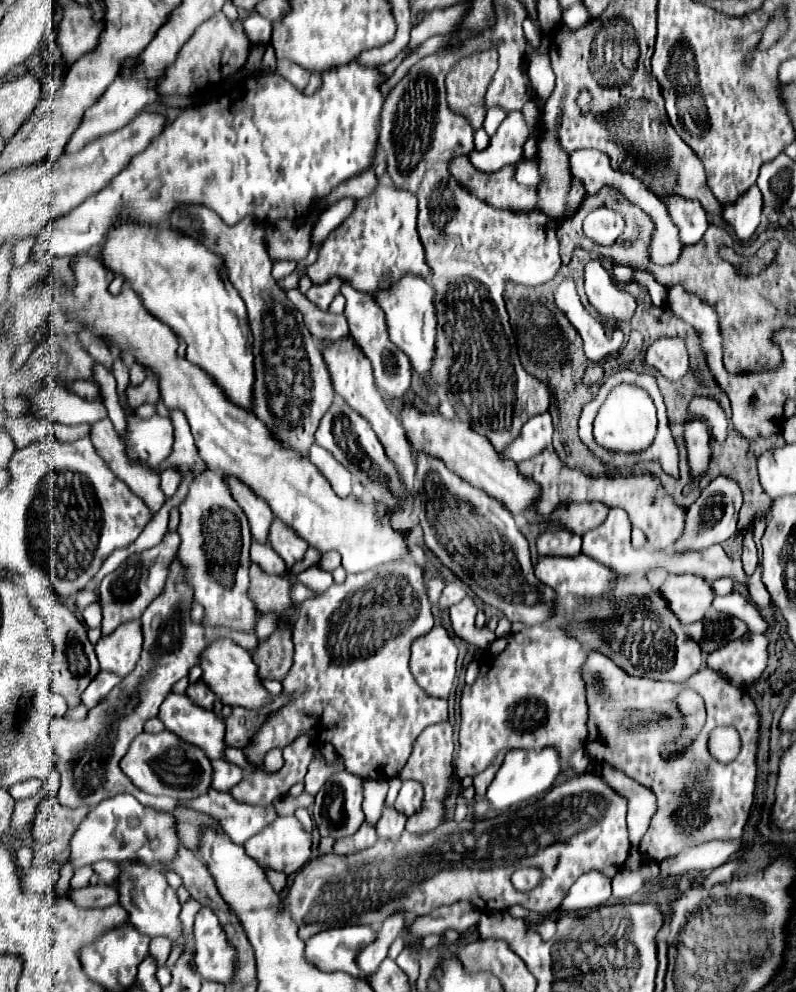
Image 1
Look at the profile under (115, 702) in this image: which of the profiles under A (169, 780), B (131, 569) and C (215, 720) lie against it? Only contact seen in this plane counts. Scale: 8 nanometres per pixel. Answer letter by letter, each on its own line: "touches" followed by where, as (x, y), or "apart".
A: touches (132, 781)
B: touches (162, 591)
C: touches (162, 703)

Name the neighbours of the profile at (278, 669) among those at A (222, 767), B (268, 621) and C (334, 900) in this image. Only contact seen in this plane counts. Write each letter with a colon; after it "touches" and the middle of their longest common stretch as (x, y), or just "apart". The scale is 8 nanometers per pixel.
A: apart
B: touches (270, 635)
C: apart

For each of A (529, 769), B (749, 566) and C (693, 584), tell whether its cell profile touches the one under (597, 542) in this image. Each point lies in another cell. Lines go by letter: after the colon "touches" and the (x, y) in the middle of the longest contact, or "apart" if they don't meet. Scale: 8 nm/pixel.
A: apart
B: touches (742, 567)
C: touches (683, 573)

